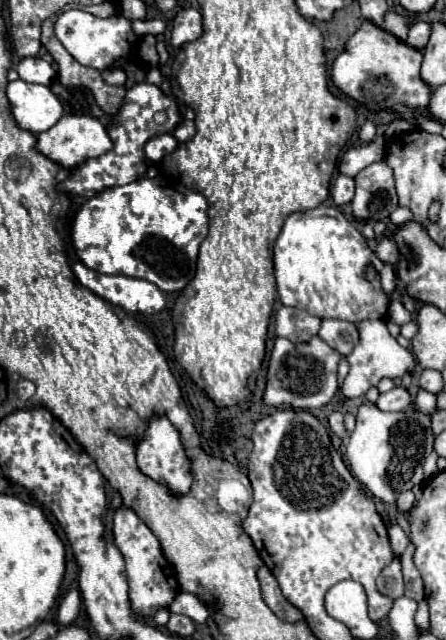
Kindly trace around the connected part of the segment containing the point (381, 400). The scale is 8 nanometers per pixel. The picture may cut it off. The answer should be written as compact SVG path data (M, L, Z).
M394 387L388 393L382 393L376 401L380 411L404 411L410 405L410 393L404 387Z

